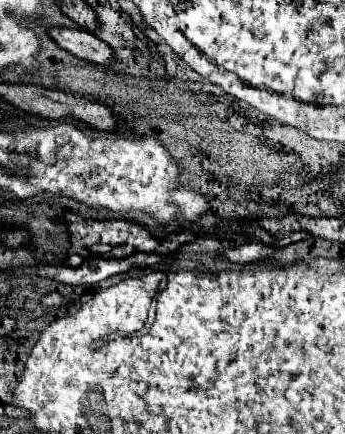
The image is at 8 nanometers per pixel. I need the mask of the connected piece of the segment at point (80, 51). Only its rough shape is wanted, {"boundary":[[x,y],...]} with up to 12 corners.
{"boundary":[[51,28],[49,36],[73,56],[109,66],[107,42],[85,30]]}

